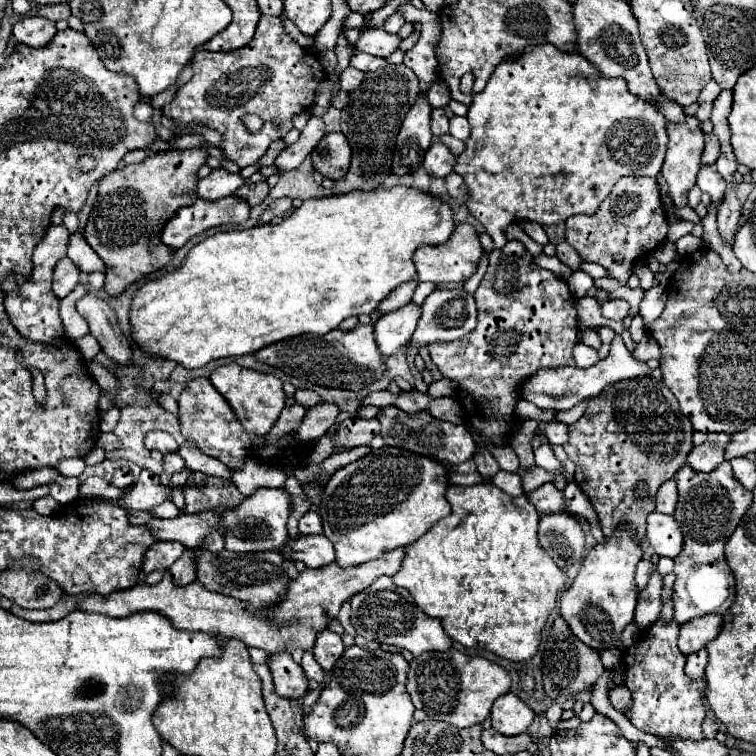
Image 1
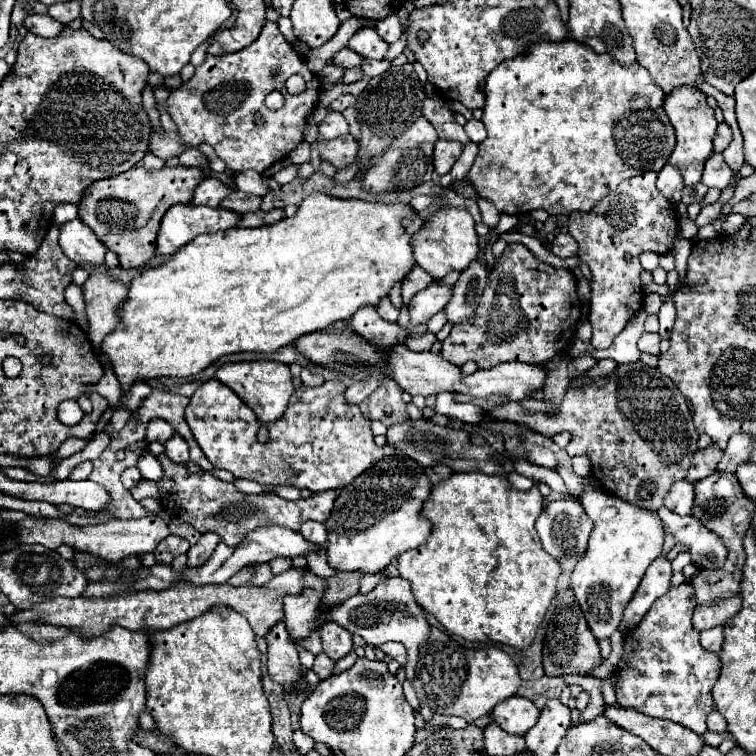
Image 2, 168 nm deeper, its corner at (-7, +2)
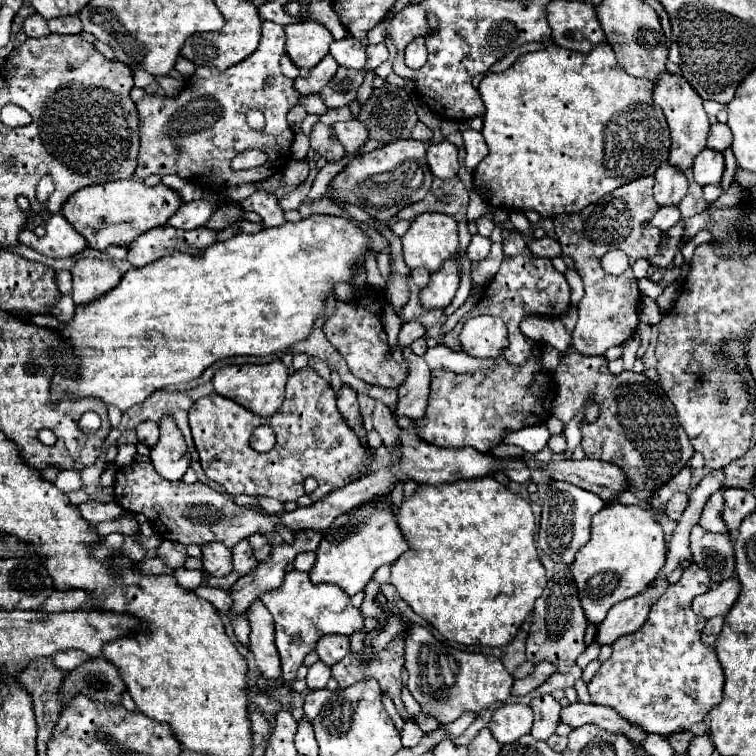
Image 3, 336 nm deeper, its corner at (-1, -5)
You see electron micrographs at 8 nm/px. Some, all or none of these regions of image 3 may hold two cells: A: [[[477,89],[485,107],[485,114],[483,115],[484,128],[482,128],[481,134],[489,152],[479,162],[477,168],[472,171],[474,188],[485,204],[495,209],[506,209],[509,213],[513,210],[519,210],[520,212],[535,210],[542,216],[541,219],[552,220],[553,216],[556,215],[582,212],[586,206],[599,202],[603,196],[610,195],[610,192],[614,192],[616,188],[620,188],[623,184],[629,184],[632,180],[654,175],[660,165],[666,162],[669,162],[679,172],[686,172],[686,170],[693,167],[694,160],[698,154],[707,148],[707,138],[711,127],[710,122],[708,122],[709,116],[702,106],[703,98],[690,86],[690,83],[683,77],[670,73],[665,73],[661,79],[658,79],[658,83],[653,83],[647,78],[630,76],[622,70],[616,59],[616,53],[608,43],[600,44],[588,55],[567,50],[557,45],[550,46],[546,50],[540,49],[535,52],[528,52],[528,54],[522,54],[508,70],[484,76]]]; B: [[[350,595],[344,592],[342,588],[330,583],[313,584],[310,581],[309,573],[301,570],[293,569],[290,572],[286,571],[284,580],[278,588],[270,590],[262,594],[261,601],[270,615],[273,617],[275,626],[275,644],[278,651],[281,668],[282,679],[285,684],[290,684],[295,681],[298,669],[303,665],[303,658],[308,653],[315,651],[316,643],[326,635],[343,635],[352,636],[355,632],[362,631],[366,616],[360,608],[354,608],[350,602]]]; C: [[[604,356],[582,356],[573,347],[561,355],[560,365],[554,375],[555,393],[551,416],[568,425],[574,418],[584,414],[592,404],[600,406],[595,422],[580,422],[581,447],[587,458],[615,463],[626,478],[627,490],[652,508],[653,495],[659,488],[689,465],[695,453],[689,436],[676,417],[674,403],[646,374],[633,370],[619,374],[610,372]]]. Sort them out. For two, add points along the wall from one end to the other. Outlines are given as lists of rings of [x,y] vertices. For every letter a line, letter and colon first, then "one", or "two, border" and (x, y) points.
A: two, border (655, 83), (652, 101), (661, 110), (665, 118), (670, 138), (667, 161)
B: one
C: one

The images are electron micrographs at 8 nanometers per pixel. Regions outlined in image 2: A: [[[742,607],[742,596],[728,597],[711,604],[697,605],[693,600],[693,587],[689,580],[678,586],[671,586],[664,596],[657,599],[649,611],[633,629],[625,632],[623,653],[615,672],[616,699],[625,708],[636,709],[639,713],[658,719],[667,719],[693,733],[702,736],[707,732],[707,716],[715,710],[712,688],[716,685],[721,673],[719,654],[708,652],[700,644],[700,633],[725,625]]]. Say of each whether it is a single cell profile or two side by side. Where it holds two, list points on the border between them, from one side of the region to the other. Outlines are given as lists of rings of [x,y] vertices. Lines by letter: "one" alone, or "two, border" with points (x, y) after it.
A: two, border (697, 605), (692, 613), (692, 624), (699, 633)

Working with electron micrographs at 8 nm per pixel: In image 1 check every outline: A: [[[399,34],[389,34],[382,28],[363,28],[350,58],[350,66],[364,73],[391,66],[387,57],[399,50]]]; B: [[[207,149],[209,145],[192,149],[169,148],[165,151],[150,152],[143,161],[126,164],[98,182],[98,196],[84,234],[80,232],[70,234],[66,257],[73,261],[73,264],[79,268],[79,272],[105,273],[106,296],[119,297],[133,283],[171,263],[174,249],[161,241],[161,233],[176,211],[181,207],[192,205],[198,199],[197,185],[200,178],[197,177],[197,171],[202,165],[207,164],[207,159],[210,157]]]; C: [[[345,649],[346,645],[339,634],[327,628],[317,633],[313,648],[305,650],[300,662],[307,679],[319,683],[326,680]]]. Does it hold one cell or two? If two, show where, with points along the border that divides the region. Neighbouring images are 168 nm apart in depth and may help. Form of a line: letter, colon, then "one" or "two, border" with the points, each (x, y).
A: two, border (355, 49), (374, 54), (377, 57), (386, 58)
B: two, border (83, 234), (84, 240), (102, 261), (105, 267), (104, 272)
C: two, border (310, 650), (315, 662), (327, 675)

